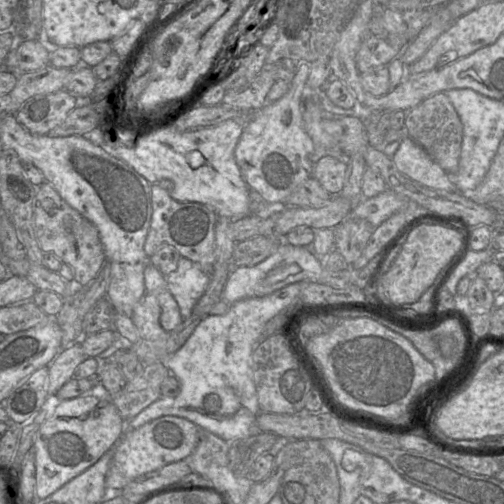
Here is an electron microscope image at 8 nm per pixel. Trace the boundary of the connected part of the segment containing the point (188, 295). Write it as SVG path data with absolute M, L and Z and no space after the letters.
M181 257L177 269L166 276L166 282L184 320L191 316L194 306L206 291L210 275L203 272L197 263Z

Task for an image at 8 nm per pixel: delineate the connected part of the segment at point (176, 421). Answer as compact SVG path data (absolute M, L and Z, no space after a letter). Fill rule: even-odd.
M163 416L154 419L137 429L126 432L126 423L123 433L120 435L121 443L116 447L114 456L110 462L106 474L106 488L109 494L120 494L131 481L141 475L155 471L167 464L186 459L194 451L199 440L200 428L192 421L179 416Z

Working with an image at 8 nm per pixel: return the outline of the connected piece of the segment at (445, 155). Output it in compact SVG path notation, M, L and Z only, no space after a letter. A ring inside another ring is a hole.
M444 92L434 94L406 111L405 127L408 136L423 147L441 168L449 174L457 172L462 148L463 125Z

